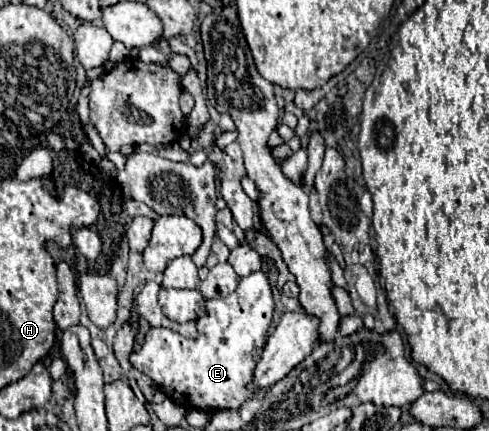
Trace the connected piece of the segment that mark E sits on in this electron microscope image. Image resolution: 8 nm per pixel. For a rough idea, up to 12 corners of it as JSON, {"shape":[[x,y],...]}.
{"shape":[[251,272],[199,338],[151,328],[129,362],[193,410],[237,410],[273,294]]}

